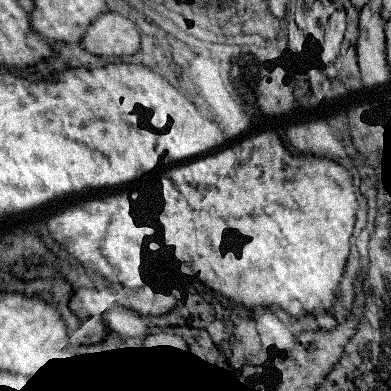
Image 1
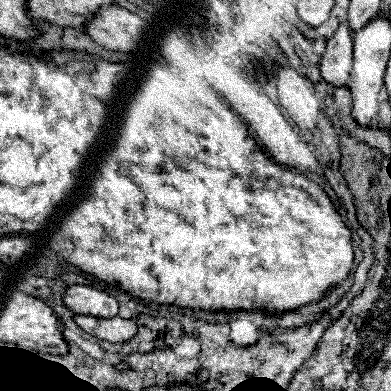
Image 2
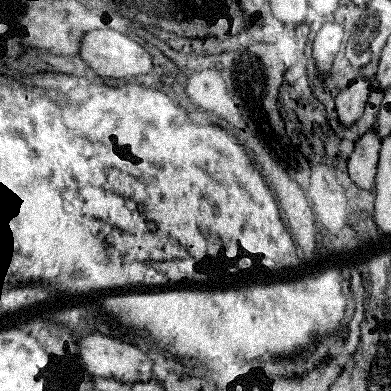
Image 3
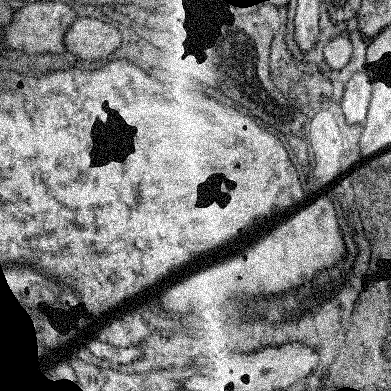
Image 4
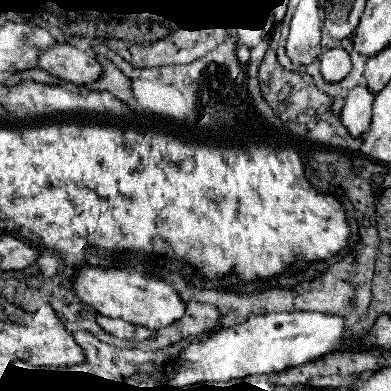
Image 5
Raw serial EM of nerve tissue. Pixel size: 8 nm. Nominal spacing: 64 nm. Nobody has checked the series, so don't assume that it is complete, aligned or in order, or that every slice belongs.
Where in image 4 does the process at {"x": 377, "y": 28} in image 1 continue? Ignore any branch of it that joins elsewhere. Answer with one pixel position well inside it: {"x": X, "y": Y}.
{"x": 357, "y": 97}

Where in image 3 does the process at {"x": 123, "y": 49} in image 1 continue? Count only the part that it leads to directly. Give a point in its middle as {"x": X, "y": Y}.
{"x": 111, "y": 54}

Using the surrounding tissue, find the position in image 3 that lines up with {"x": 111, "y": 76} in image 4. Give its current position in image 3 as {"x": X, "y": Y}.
{"x": 124, "y": 94}

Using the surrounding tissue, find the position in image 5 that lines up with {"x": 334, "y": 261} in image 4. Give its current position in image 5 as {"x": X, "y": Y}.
{"x": 349, "y": 252}

